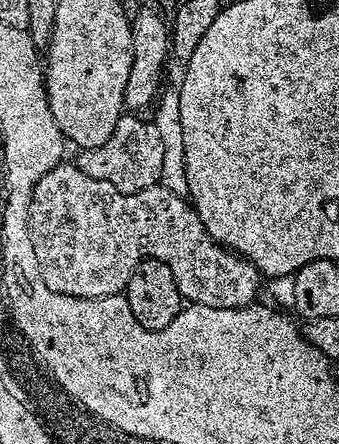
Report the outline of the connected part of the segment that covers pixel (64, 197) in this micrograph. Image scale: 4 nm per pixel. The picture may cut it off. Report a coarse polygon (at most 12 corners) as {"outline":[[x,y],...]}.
{"outline":[[58,163],[29,205],[53,293],[126,292],[142,259],[188,304],[250,307],[261,276],[184,196]]}

